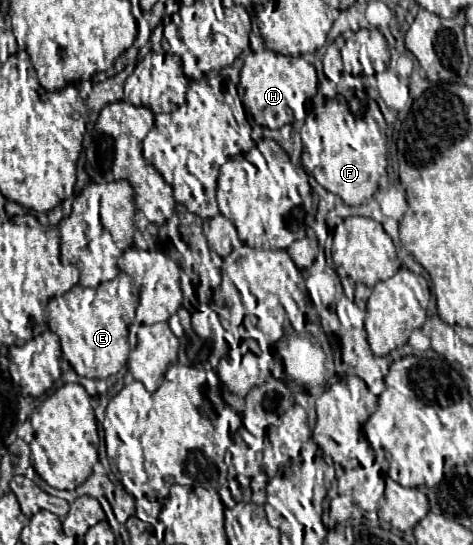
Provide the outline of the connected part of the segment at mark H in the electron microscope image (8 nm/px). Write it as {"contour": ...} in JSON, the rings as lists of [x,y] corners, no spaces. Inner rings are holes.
{"contour":[[[263,48],[245,57],[237,91],[243,107],[251,113],[247,113],[247,118],[252,128],[251,137],[257,142],[264,137],[263,127],[279,129],[285,123],[305,121],[308,112],[313,108],[312,103],[307,101],[318,91],[318,78],[315,67],[303,57],[289,57]]]}

